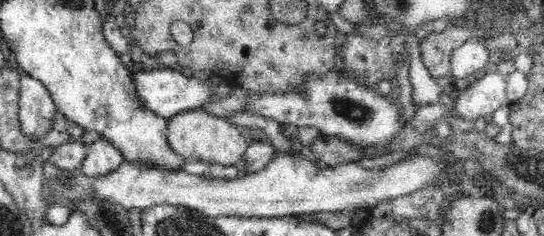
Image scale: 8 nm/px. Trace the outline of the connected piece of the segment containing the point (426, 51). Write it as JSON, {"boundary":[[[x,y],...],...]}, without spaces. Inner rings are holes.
{"boundary":[[[451,23],[440,33],[428,35],[421,40],[419,54],[423,58],[423,63],[428,69],[428,72],[432,75],[432,78],[443,77],[451,74],[451,54],[458,48],[463,42],[470,40],[470,30],[466,30],[464,27],[455,26]]]}

